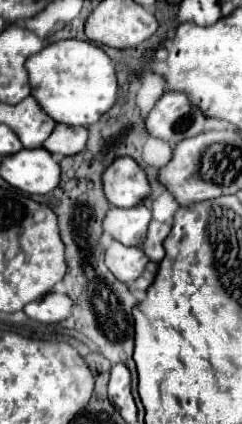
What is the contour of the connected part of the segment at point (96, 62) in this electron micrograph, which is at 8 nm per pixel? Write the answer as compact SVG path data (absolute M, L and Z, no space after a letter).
M60 40L50 42L38 54L26 60L26 72L30 74L30 88L42 110L60 124L90 126L108 112L116 102L116 72L108 54L84 40Z

